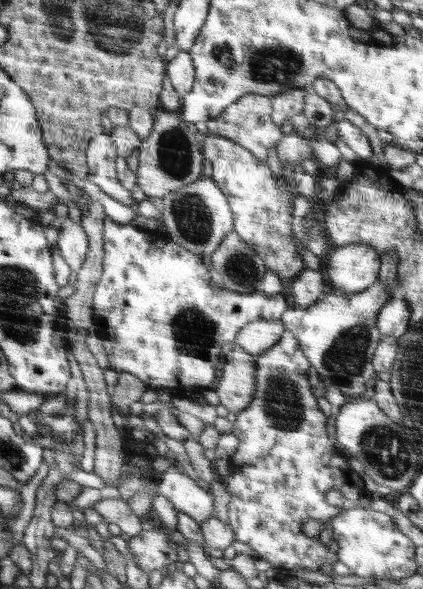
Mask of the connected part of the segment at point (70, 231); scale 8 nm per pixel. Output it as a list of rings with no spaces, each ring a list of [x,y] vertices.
[[[70,218],[63,219],[57,249],[61,251],[71,271],[77,271],[83,265],[88,253],[88,235],[84,227]]]

